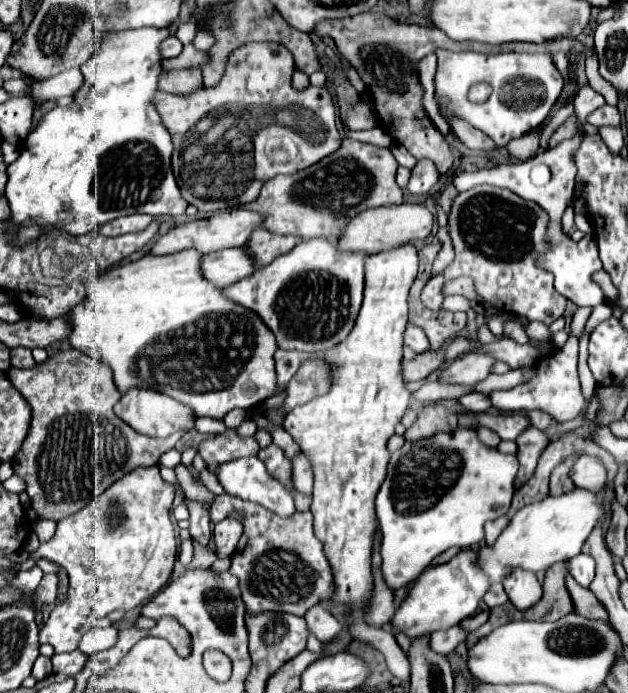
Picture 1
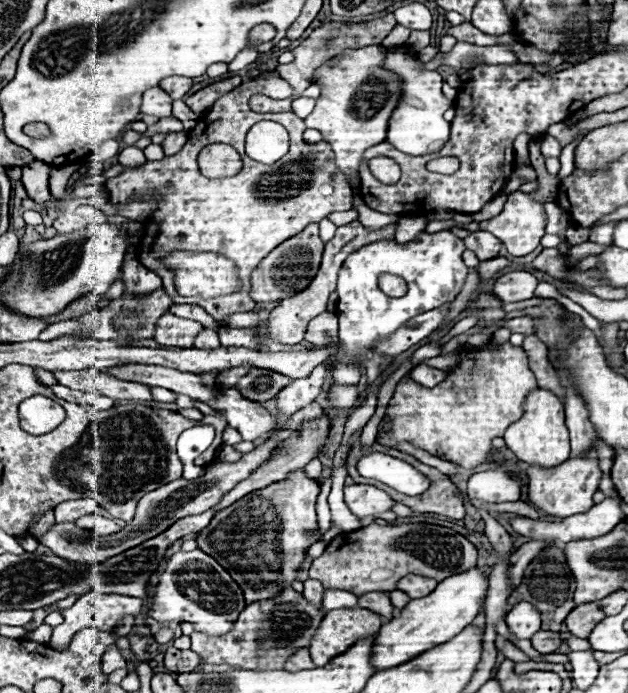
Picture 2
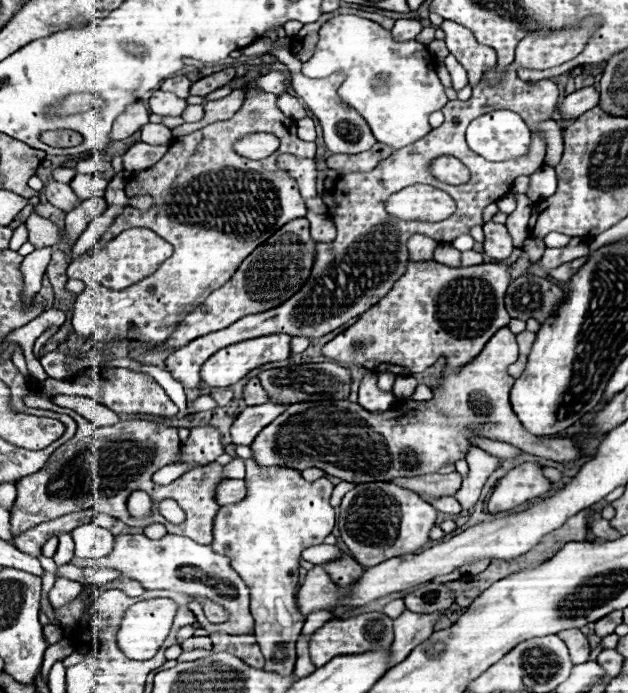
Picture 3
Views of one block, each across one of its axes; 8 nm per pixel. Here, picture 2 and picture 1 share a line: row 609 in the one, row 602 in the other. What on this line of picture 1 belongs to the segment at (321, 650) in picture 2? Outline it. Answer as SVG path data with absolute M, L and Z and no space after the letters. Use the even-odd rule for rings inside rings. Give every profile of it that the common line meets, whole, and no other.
M412 244L400 246L390 252L372 254L366 258L366 290L360 314L348 338L336 348L322 352L296 352L296 350L276 350L276 374L278 374L278 390L282 394L290 382L290 378L298 372L302 362L306 360L322 360L330 368L330 390L324 396L310 400L304 406L296 406L284 418L284 430L294 438L294 442L308 456L314 472L314 498L312 498L312 514L314 514L314 532L320 536L324 544L324 552L334 570L336 594L334 598L344 604L352 604L354 612L366 604L368 594L372 592L372 572L370 572L370 554L376 530L376 514L374 514L374 498L384 482L386 466L390 452L386 448L388 438L394 434L394 426L400 422L402 414L412 402L412 392L408 392L406 382L402 378L402 336L408 322L408 290L418 272L418 250Z

